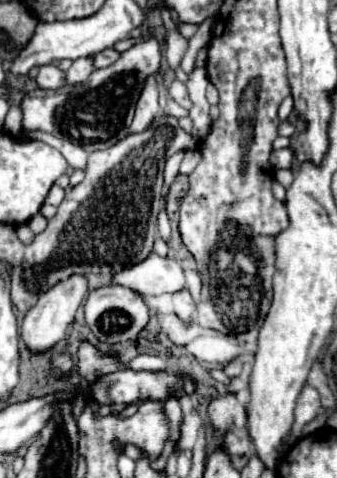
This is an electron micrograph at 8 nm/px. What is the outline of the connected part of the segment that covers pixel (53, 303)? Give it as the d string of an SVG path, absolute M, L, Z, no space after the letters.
M73 274L61 282L57 282L51 290L47 290L37 304L27 312L23 326L21 326L21 338L23 342L33 350L33 352L45 352L51 350L67 332L67 326L75 320L75 312L77 308L85 302L89 292L89 284L87 284L87 276L83 274Z

